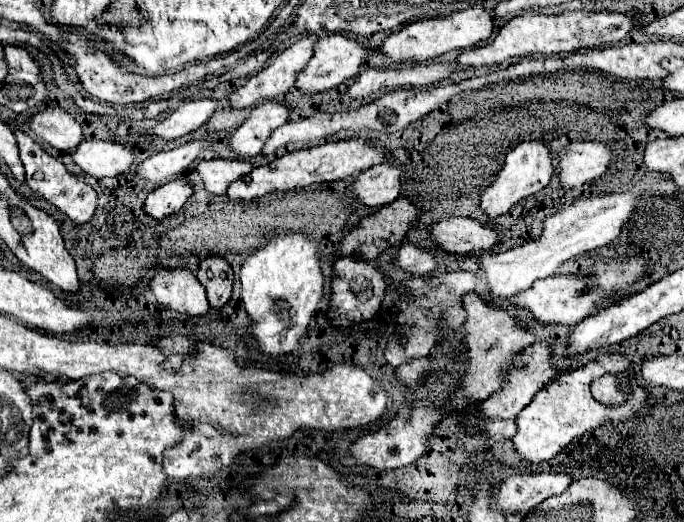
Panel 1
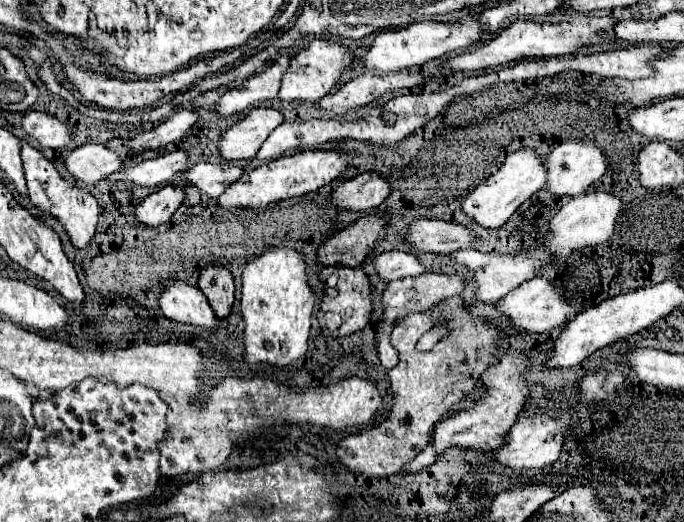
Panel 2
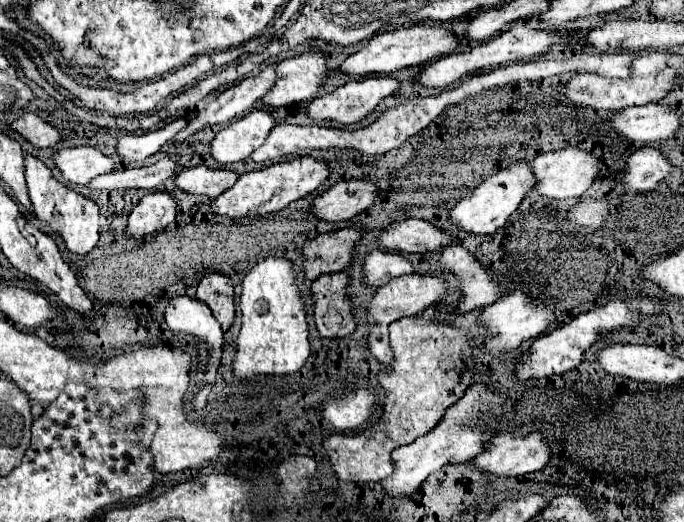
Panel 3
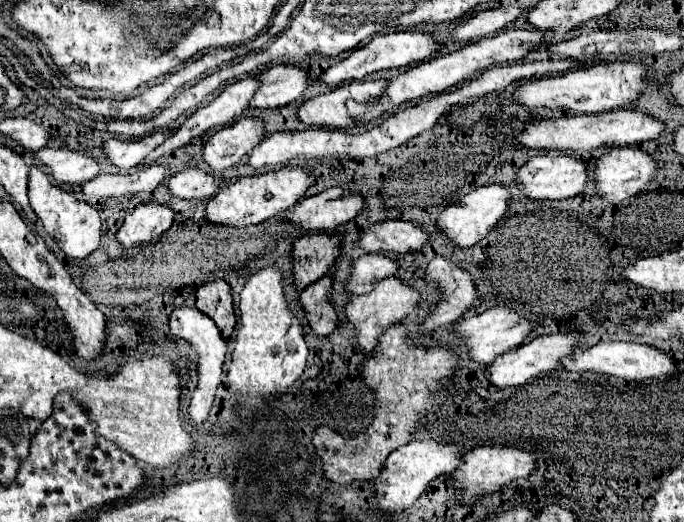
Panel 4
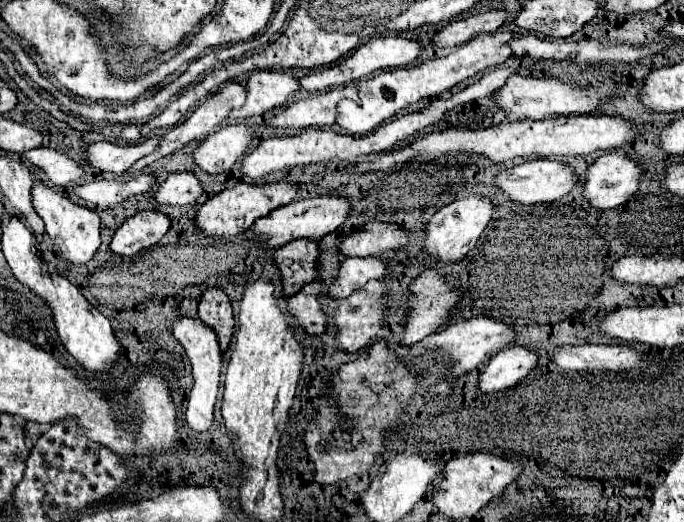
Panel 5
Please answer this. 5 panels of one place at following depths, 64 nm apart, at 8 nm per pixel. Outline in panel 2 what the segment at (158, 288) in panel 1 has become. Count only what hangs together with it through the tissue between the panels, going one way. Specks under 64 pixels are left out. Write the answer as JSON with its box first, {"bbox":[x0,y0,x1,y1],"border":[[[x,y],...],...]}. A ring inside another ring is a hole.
{"bbox":[162,282,218,332],"border":[[[170,282],[164,286],[162,292],[162,316],[174,322],[192,324],[198,330],[216,332],[218,322],[216,316],[208,304],[206,298],[202,298],[202,292],[194,286],[188,286],[186,282]]]}

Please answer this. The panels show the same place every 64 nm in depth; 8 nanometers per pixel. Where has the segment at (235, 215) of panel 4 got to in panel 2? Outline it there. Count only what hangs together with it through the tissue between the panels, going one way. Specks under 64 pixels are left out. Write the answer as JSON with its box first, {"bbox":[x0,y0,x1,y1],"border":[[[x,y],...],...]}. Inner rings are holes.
{"bbox":[216,150,352,211],"border":[[[306,150],[292,156],[278,158],[270,164],[264,164],[252,172],[246,172],[240,180],[226,188],[222,196],[218,196],[216,204],[224,210],[233,211],[234,208],[266,208],[280,200],[290,200],[294,196],[302,196],[314,192],[326,184],[330,184],[336,176],[346,170],[346,164],[352,160],[350,154],[342,154],[336,150]]]}

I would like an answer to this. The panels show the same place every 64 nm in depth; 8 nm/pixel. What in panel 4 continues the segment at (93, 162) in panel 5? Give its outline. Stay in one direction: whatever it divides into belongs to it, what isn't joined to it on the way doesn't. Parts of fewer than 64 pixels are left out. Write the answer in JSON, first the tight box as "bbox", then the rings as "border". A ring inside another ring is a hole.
{"bbox":[102,132,168,170],"border":[[[168,132],[148,134],[146,138],[134,140],[134,142],[120,142],[116,138],[110,138],[110,140],[102,142],[102,148],[104,148],[104,154],[110,160],[110,164],[118,166],[120,170],[130,170],[130,168],[138,166],[166,138],[168,138]]]}

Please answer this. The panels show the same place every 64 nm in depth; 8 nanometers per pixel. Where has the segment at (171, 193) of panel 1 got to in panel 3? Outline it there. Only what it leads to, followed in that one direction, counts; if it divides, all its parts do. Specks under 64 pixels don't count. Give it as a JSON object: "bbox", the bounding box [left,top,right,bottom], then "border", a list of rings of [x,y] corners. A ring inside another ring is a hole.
{"bbox":[124,192,176,238],"border":[[[156,192],[144,196],[138,206],[128,216],[128,224],[124,228],[130,238],[144,238],[148,234],[156,234],[164,230],[176,216],[176,202],[168,192]]]}

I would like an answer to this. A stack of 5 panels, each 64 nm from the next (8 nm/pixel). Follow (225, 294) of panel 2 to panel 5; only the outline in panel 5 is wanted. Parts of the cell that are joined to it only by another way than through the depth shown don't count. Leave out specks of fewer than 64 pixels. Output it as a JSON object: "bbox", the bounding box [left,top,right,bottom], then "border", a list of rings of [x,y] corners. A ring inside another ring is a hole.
{"bbox":[198,288,234,354],"border":[[[210,288],[202,294],[202,300],[198,304],[198,316],[204,322],[204,326],[216,332],[220,350],[224,354],[228,350],[230,336],[234,330],[234,318],[230,298],[224,294],[222,288]]]}

